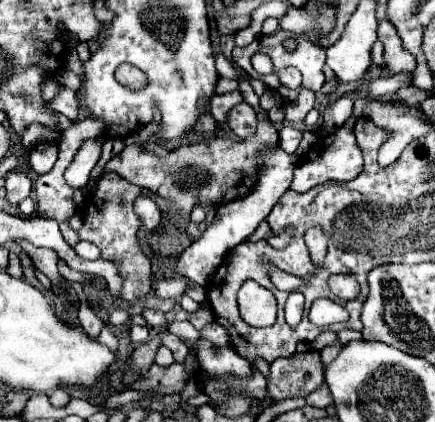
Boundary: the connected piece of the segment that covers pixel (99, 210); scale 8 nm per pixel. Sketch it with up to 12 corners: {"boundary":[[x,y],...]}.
{"boundary":[[104,176],[82,208],[80,240],[118,258],[126,302],[152,290],[138,246],[140,188]]}

